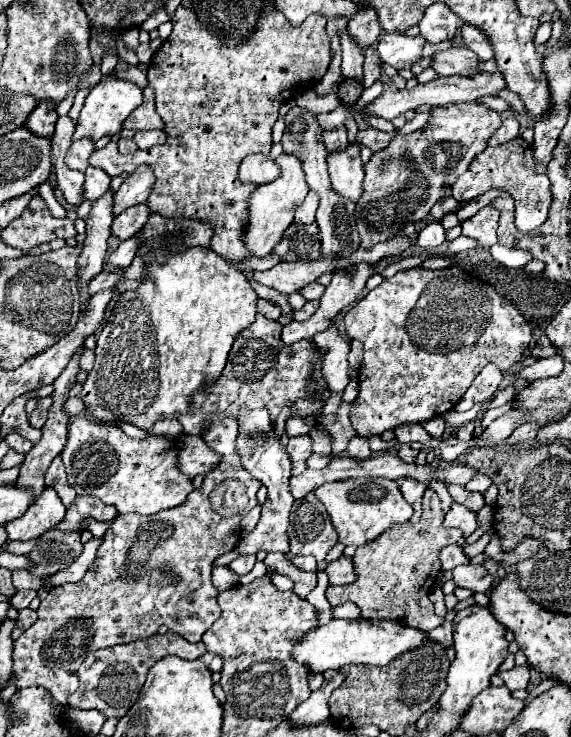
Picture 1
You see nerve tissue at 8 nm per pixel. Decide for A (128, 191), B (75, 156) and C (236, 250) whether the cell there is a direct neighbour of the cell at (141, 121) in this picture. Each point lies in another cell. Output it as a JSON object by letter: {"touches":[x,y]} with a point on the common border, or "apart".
{"A":"apart","B":"apart","C":{"touches":[155,106]}}

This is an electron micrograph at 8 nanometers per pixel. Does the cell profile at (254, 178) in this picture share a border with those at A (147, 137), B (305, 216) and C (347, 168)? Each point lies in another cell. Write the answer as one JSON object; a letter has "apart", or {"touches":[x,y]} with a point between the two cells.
{"A":"apart","B":"apart","C":"apart"}

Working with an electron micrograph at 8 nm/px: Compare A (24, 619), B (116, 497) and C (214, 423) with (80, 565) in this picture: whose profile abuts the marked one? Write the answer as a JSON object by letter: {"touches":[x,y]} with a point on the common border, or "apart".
{"A":"apart","B":"apart","C":{"touches":[85,572]}}

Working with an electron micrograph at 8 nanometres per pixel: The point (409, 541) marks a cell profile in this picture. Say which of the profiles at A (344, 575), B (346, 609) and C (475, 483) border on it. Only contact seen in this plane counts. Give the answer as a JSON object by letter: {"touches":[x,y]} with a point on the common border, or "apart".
{"A":{"touches":[349,582]},"B":{"touches":[353,603]},"C":"apart"}

